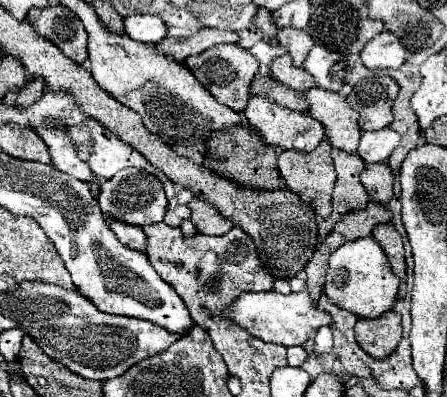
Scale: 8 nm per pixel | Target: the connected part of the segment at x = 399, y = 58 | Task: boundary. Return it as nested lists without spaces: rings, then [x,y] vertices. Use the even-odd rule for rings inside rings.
[[[381,32],[369,40],[361,52],[361,62],[371,70],[399,68],[407,60],[407,50],[391,32]]]

